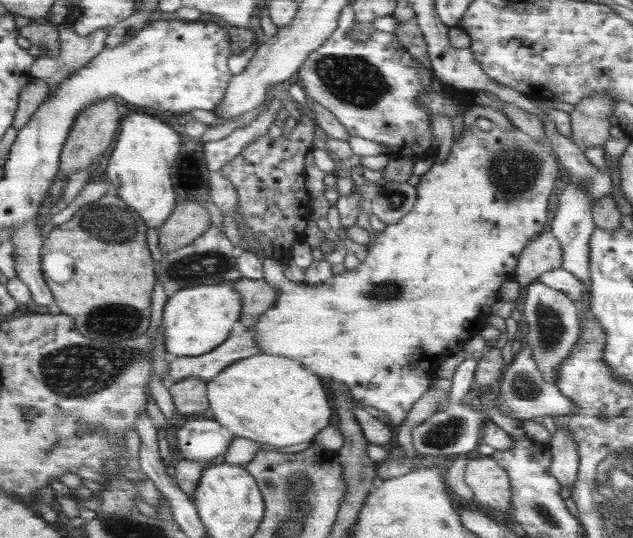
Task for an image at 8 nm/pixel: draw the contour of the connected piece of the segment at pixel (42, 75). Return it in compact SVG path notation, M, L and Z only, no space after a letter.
M65 23L58 25L59 31L59 40L60 40L60 55L57 58L51 58L50 56L40 55L35 59L35 62L31 65L31 75L36 79L39 78L42 81L45 81L48 84L50 92L48 92L48 96L52 93L52 90L58 87L58 84L66 79L70 74L73 74L76 70L79 70L82 66L85 66L91 58L93 58L98 52L101 52L106 46L105 41L108 35L110 27L95 30L91 34L87 36L81 37L75 34L75 29L67 25Z

